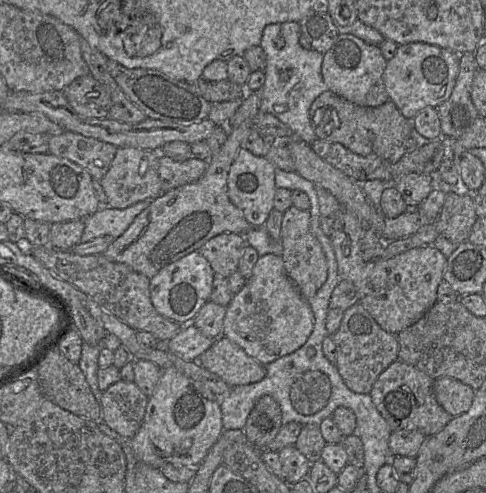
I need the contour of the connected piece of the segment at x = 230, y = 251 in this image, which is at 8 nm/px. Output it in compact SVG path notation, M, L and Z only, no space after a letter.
M220 233L203 243L197 251L207 259L214 275L228 278L237 270L245 245L241 234Z

